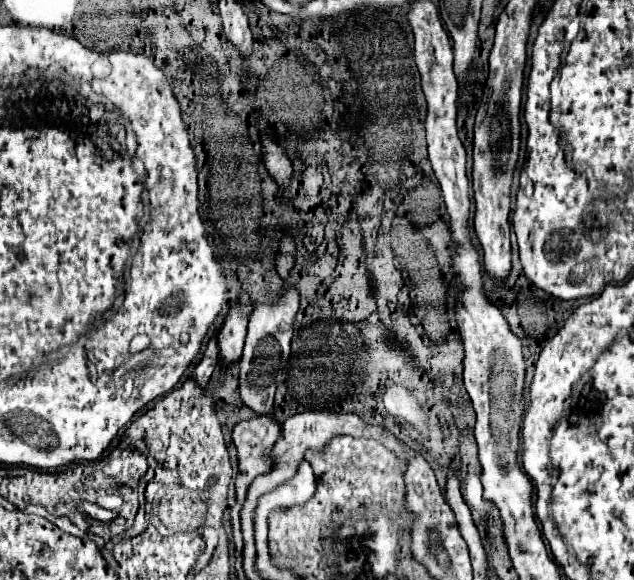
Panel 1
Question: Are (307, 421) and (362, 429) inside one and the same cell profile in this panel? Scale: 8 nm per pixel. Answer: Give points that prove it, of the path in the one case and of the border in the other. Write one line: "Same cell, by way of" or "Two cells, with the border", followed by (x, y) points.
Same cell, by way of (359, 424)

